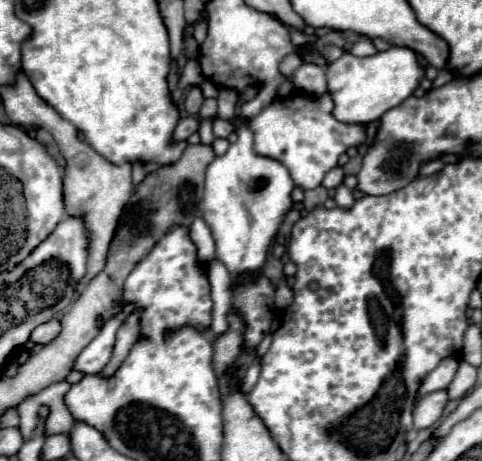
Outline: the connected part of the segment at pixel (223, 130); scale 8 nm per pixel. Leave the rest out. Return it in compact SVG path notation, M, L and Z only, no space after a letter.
M220 118L214 120L214 136L216 138L228 138L230 132L234 132L234 124L230 124L226 120L220 120Z

